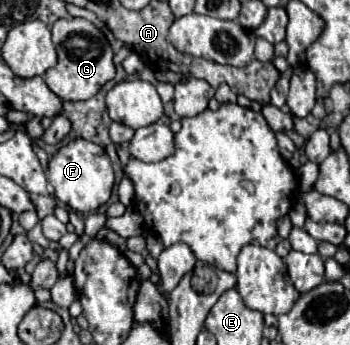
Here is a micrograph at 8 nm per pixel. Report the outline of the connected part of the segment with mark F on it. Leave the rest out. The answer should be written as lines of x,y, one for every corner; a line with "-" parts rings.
83,138
71,140
69,144
61,146
49,162
47,180
55,188
55,198
73,208
75,212
95,212
101,204
105,204
111,196
111,188
115,182
113,166
107,156
107,152
101,146
95,146
95,142
87,142

